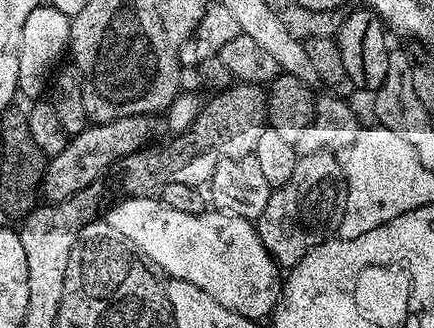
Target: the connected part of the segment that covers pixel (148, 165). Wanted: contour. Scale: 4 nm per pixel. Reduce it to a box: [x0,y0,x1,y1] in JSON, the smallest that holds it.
[120,84,268,195]

